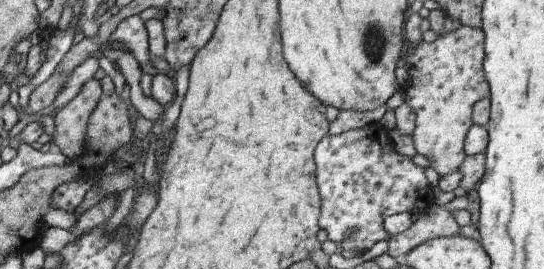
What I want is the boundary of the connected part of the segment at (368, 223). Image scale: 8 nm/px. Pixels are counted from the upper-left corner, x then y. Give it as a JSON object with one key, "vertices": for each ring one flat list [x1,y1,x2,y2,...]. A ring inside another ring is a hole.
{"vertices":[[380,122,370,123,360,129,347,130,338,135,327,135,314,151,316,177,318,177,321,197,319,229,324,229,327,239,337,243,341,251,368,251,378,241,389,240,392,235,384,228,384,219,404,211,421,213,434,205,433,189,426,178,423,168,394,150,394,142,389,131],[356,229,353,238,348,239,348,231]]}

